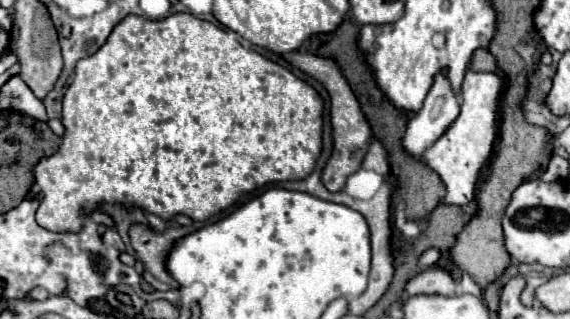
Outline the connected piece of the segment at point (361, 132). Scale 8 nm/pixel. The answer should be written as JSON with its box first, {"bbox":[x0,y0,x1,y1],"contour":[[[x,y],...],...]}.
{"bbox":[285,50,373,192],"contour":[[[297,50],[297,52],[291,52],[285,56],[291,64],[295,64],[297,68],[301,68],[303,72],[307,72],[309,76],[313,76],[315,80],[319,80],[329,96],[331,96],[331,124],[333,124],[333,154],[327,162],[327,166],[323,168],[323,184],[329,192],[339,192],[345,188],[345,182],[347,178],[357,172],[363,164],[363,158],[367,154],[367,148],[369,148],[369,142],[373,138],[373,130],[349,86],[349,82],[345,80],[345,76],[341,74],[341,68],[337,66],[337,62],[329,60],[329,58],[321,58],[321,56],[315,56],[311,52],[305,52],[305,50]]]}

